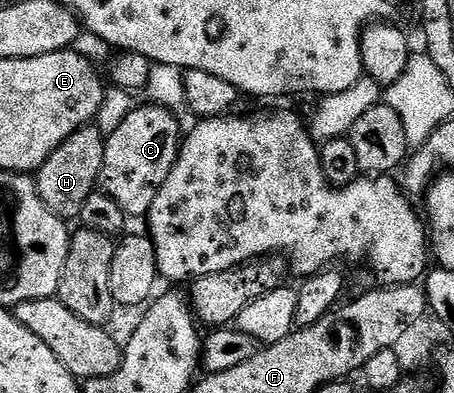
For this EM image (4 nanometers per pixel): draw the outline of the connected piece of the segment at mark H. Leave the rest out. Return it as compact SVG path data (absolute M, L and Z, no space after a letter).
M96 125L80 127L70 138L62 141L62 145L58 145L58 149L54 149L40 170L35 172L36 188L42 201L59 219L79 220L82 205L86 205L86 197L97 190L104 164L105 138L105 132L100 132Z

